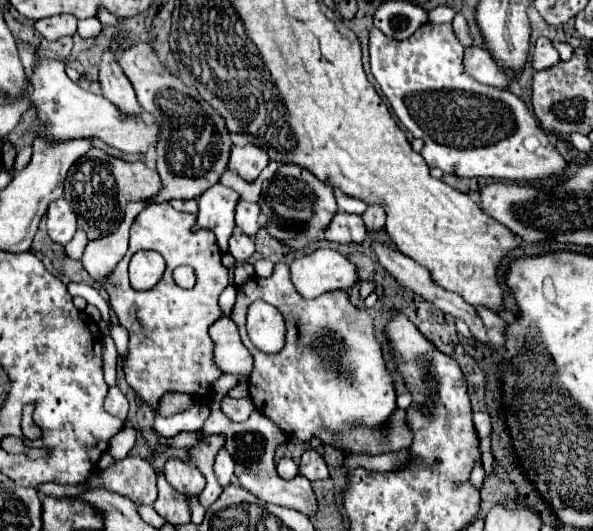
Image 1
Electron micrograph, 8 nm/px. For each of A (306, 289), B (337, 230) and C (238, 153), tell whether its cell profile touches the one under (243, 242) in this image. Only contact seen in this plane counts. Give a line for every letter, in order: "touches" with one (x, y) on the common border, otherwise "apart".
A: apart
B: apart
C: apart

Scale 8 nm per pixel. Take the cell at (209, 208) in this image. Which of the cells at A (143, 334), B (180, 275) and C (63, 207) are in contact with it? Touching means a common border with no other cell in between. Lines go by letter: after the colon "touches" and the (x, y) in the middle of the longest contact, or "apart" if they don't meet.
A: touches (211, 231)
B: apart
C: apart

